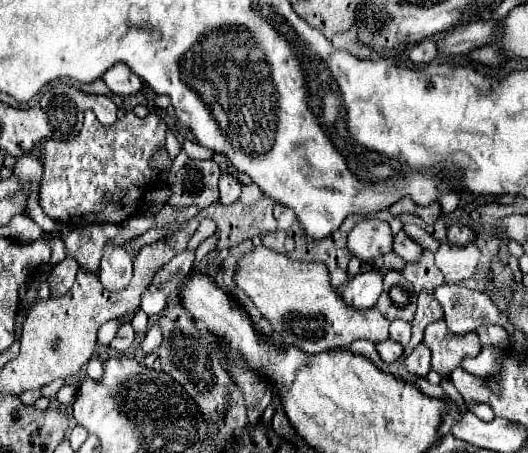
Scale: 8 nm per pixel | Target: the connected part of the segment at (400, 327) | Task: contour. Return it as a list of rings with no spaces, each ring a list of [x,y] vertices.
[[[394,320],[390,324],[390,338],[396,340],[398,344],[406,346],[410,342],[410,324],[404,320]]]

